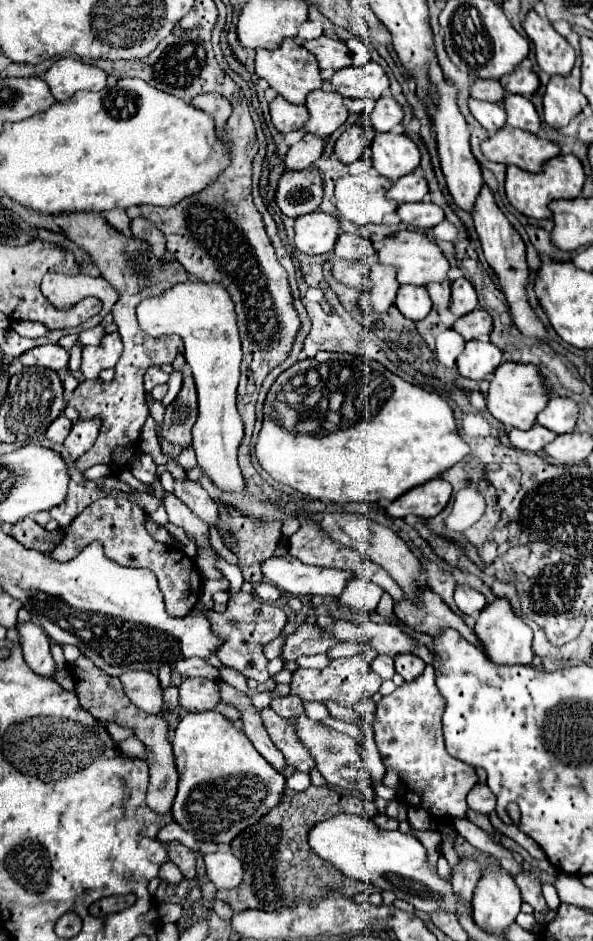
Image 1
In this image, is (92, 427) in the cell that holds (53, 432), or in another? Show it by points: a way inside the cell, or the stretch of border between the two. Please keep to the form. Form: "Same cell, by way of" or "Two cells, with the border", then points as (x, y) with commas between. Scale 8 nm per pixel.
Two cells, with the border (63, 444), (64, 440), (66, 440), (68, 434), (70, 433), (70, 430), (72, 429), (73, 422)

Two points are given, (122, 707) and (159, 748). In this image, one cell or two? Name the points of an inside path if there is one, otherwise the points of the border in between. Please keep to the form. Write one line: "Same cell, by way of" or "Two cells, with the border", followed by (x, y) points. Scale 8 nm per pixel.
Same cell, by way of (142, 727)

